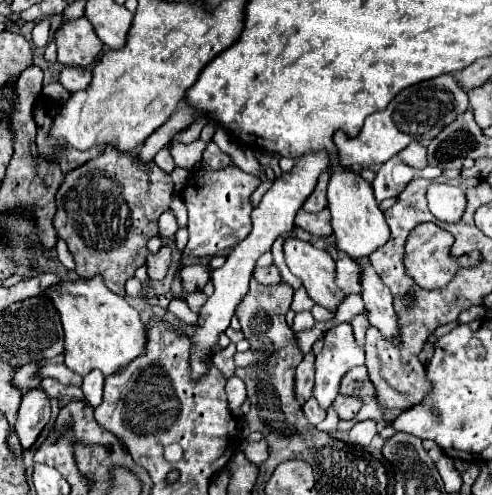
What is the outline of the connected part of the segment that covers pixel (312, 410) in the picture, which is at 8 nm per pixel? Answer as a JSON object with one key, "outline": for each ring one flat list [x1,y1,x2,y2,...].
{"outline":[[313,396,305,402,303,412,305,412,305,418,311,422,311,426,317,426,317,424,323,422,325,416,327,416,327,410,321,408,321,406,317,404,317,400,313,400]]}

